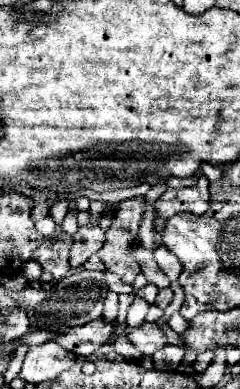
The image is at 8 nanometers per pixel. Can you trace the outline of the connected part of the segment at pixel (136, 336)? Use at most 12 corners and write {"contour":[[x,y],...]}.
{"contour":[[144,323],[138,329],[116,325],[116,339],[126,333],[144,353],[152,355],[168,345],[162,325]]}

